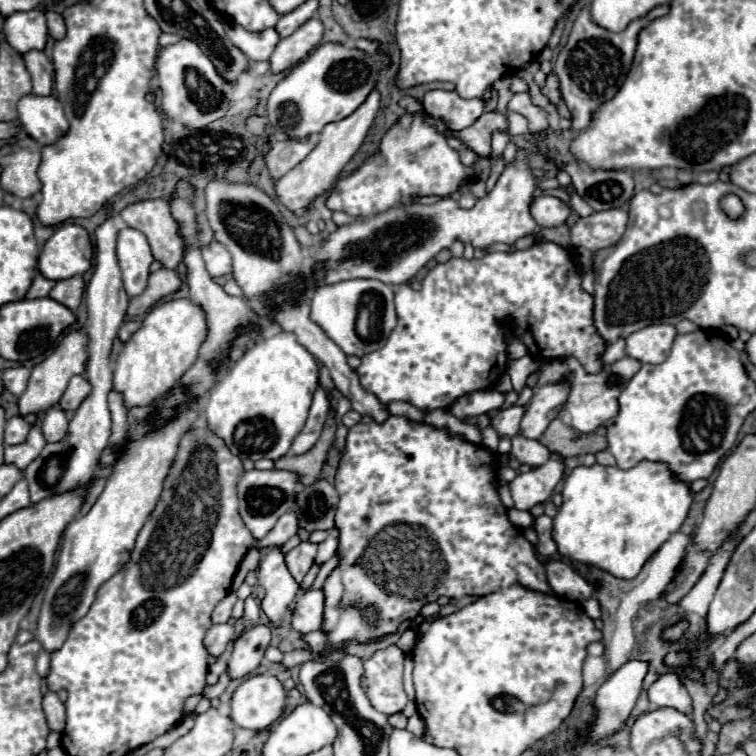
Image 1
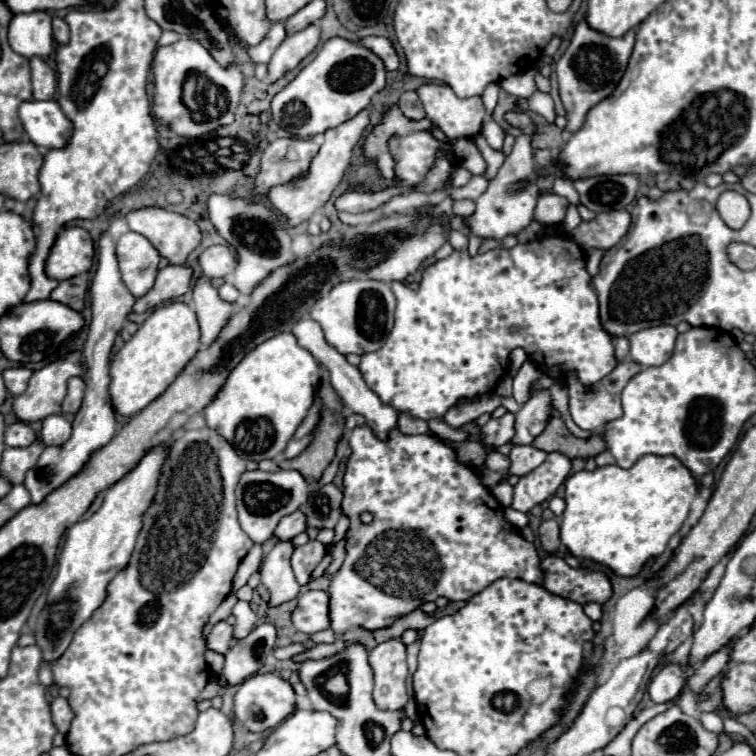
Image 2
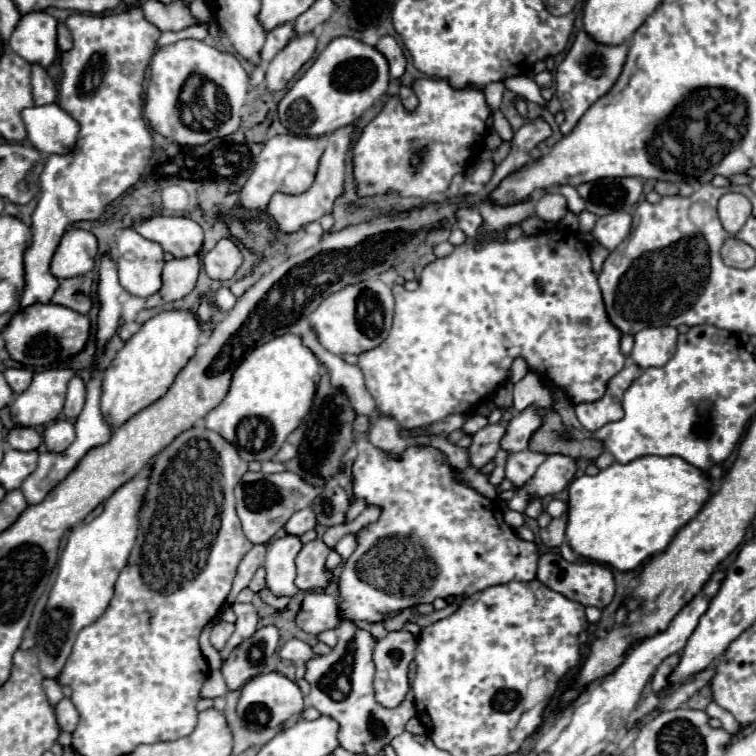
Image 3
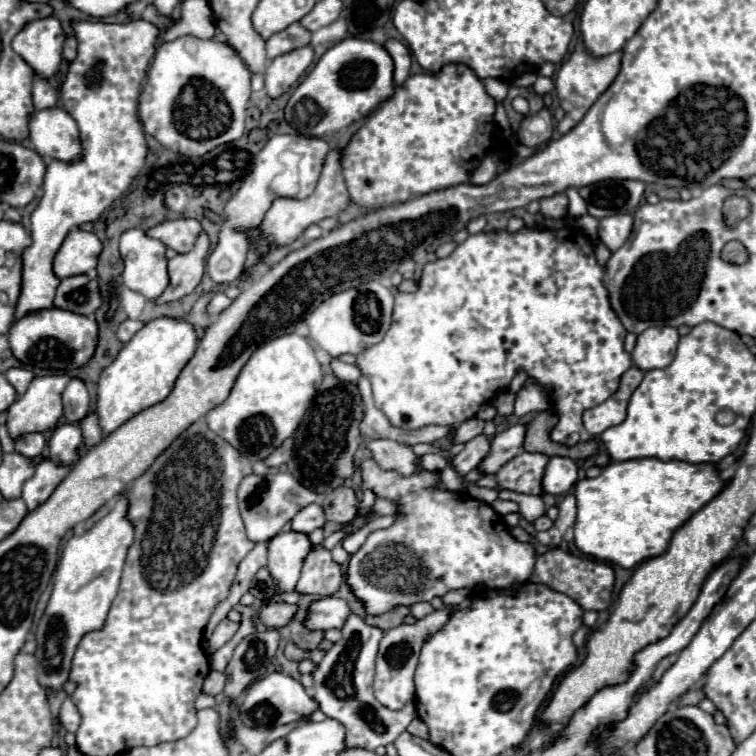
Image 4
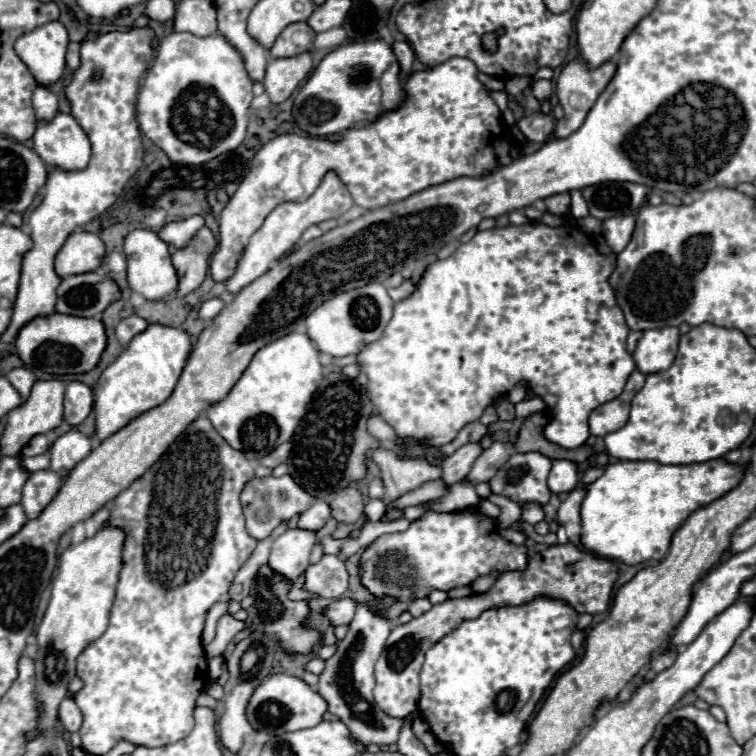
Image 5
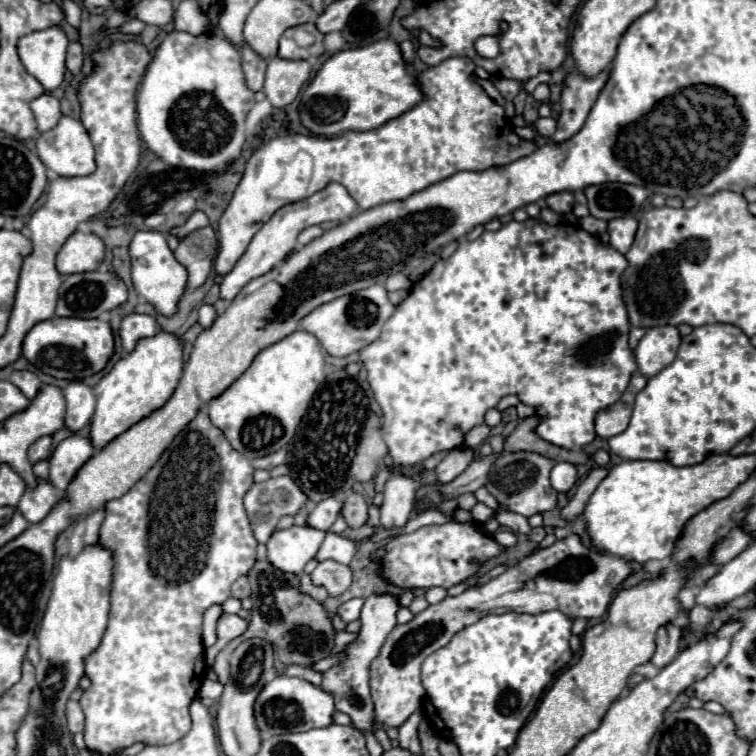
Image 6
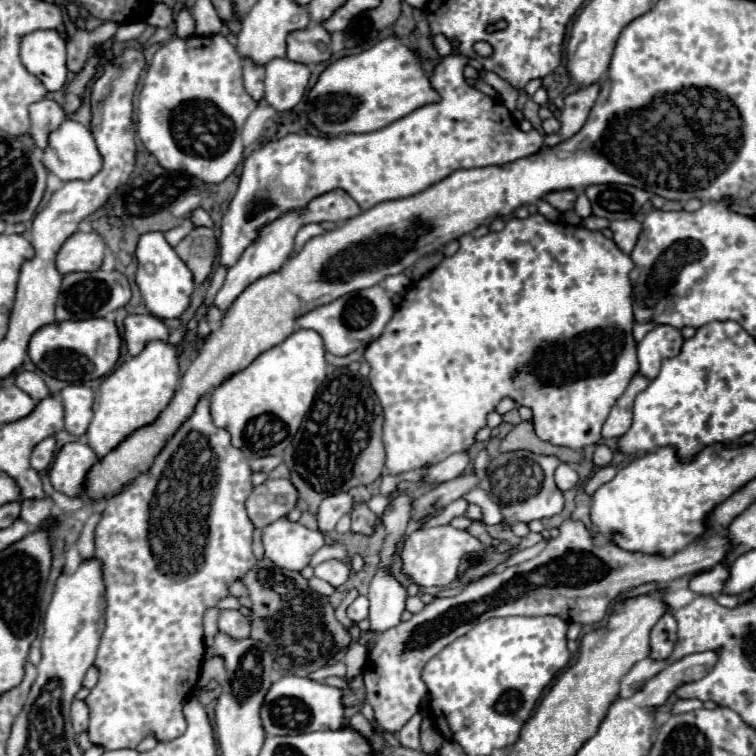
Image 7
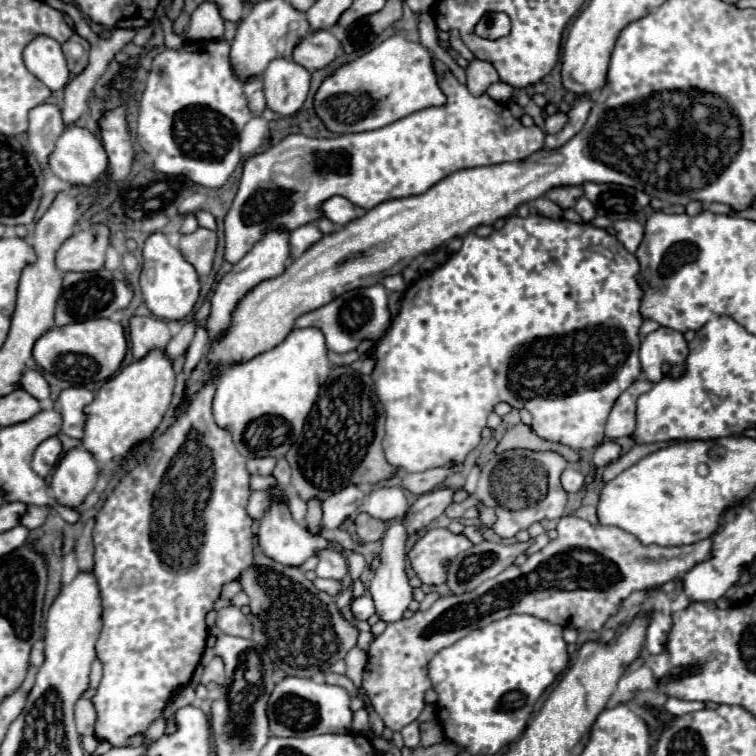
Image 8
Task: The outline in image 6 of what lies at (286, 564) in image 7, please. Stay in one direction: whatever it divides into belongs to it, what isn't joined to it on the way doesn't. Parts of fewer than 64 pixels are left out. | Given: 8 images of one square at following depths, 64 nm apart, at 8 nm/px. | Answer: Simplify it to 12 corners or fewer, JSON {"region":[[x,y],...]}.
{"region":[[308,526],[274,530],[272,566],[302,574],[326,532]]}

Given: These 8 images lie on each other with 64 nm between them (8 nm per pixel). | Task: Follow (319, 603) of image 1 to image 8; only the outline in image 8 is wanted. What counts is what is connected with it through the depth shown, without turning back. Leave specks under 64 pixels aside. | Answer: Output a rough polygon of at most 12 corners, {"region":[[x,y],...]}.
{"region":[[360,596],[352,602],[356,620],[368,620],[376,608],[372,598]]}

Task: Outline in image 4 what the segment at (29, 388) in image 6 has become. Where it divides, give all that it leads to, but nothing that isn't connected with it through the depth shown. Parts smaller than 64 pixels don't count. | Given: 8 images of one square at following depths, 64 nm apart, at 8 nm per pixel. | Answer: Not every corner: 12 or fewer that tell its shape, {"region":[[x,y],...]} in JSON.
{"region":[[24,367],[10,368],[6,378],[18,396],[28,390],[35,374]]}

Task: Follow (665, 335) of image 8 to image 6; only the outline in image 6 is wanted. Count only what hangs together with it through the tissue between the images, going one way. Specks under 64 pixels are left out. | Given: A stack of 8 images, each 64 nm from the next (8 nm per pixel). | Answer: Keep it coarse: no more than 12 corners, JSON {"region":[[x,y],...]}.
{"region":[[676,326],[648,328],[634,350],[638,372],[656,376],[676,358]]}

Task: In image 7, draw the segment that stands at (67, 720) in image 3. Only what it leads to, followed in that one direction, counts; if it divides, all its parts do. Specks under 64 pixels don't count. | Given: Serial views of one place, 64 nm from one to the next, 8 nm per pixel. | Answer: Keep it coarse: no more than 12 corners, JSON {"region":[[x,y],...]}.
{"region":[[84,700],[72,702],[76,734],[88,730],[90,710]]}

